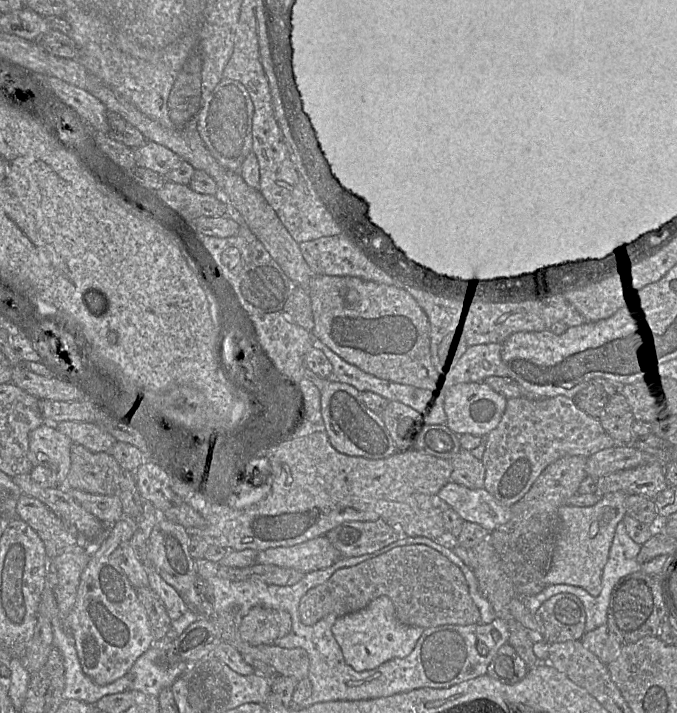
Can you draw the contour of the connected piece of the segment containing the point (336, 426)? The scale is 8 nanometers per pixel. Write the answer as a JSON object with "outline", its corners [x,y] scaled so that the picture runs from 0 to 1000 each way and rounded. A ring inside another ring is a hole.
{"outline":[[[452,511],[448,512],[448,530],[459,534],[473,548],[477,602],[499,634],[544,644],[567,644],[588,634],[561,581],[541,571],[533,550],[524,543],[492,530],[471,529]]]}

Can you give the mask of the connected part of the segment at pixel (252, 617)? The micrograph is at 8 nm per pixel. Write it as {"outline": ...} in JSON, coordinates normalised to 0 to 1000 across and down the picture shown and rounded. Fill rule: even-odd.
{"outline":[[[380,849],[357,867],[352,888],[371,905],[403,905],[430,881],[431,868],[424,857]]]}

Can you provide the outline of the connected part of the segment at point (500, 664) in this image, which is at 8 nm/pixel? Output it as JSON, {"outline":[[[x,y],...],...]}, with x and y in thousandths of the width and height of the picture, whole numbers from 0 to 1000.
{"outline":[[[752,902],[736,910],[719,940],[724,950],[750,961],[770,955],[778,944],[778,933]]]}

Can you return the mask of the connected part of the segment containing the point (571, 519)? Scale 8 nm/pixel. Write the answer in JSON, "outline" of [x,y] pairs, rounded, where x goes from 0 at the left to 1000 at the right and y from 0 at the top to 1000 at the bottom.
{"outline":[[[903,690],[870,711],[833,708],[826,712],[826,746],[815,790],[805,816],[809,820],[838,819],[867,829],[873,836],[888,830],[888,809],[898,785],[910,738],[925,722],[926,693]]]}

